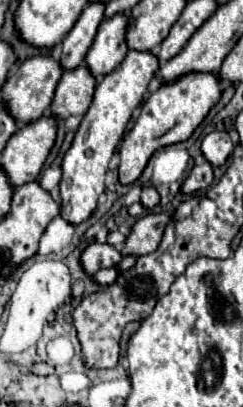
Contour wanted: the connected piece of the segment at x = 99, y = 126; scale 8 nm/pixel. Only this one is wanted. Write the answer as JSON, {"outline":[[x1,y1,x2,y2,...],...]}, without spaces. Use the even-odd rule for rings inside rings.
{"outline":[[127,51,123,63,109,75,105,75,97,85,95,85,95,97,85,113,71,147,67,149,63,161,61,161,61,217,69,223,83,223,91,211,97,205,99,195,105,191,105,173,109,167,109,161,115,153,117,143,121,141,125,127,131,119,133,109,143,101,147,93,147,85,153,79,155,71,159,69,159,61,151,53,141,53,141,51]]}

